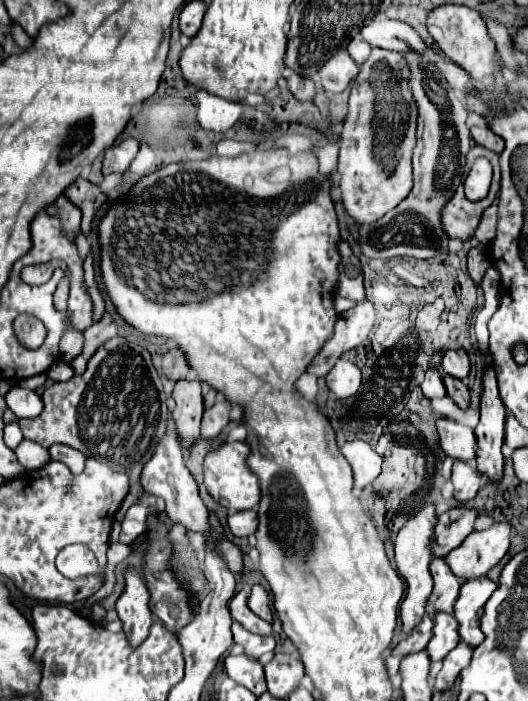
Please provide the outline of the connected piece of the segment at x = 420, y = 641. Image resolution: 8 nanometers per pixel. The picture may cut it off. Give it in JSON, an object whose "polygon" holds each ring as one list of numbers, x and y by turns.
{"polygon":[[429,614,423,616,421,624,411,632,411,636,403,638,393,654,399,654,399,656,407,656,407,654,413,654,413,652,421,652,427,648,427,642,431,640,431,630,433,630,433,618]]}

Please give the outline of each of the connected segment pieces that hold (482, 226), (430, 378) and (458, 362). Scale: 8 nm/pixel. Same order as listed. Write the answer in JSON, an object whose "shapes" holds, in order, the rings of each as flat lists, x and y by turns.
{"shapes":[[[493,204,483,212,483,218,481,218,481,222,479,222,477,230,475,230,475,238,481,244,489,246,491,240,495,238,495,228,497,228,497,206]],[[429,368,423,376,423,382,421,382,421,390,423,390,423,396,433,400,433,398,441,398,445,396,445,386,443,386,443,378,441,374,435,370,435,368]],[[463,348,447,350,443,356,443,370,455,378,465,378,469,374,469,356]]]}

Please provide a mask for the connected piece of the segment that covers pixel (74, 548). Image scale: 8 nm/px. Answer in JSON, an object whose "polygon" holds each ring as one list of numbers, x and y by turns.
{"polygon":[[79,544,65,546,57,556,57,570,67,578,97,574,99,568,91,556,93,554,89,552,87,546,79,546]]}

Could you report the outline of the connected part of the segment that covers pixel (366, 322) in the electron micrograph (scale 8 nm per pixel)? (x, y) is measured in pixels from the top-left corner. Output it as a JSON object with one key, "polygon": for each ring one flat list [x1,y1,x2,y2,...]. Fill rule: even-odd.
{"polygon":[[369,300,355,304,351,310,337,318,335,332,331,340,321,348,315,360,309,364,309,372,315,376,325,376,341,354,357,348,371,332,375,324,375,306]]}

